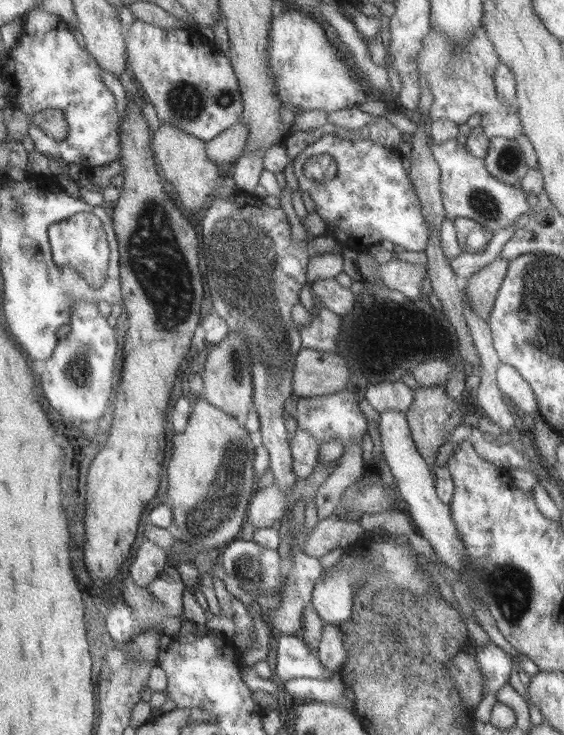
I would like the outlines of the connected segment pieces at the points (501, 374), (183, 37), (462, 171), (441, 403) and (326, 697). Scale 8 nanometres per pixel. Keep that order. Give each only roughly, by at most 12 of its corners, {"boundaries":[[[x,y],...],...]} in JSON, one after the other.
{"boundaries":[[[498,365],[501,392],[525,414],[540,412],[532,387],[512,366]],[[130,25],[130,74],[160,123],[208,144],[241,120],[230,60]],[[456,140],[430,142],[445,216],[496,234],[532,209]],[[446,385],[416,387],[406,411],[410,436],[436,468],[438,448],[460,426]],[[341,674],[295,678],[283,684],[298,703],[333,702],[355,714],[342,697]]]}

